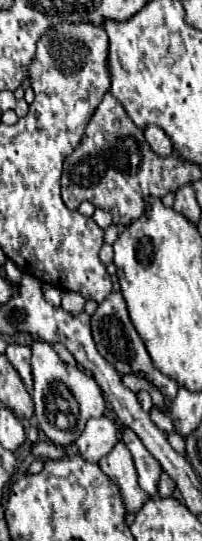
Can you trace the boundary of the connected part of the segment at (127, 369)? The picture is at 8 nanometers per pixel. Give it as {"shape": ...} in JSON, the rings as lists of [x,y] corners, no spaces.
{"shape":[[[112,291],[100,305],[98,309],[94,311],[92,319],[92,337],[94,337],[94,343],[96,343],[96,349],[98,353],[118,371],[118,375],[144,375],[144,379],[148,383],[152,383],[156,389],[162,391],[162,395],[174,399],[176,397],[176,391],[178,391],[178,385],[174,379],[162,375],[154,365],[152,365],[152,359],[144,347],[144,341],[140,339],[140,335],[136,333],[130,317],[128,317],[128,311],[126,311],[126,303],[124,303],[124,297],[120,291]]]}

